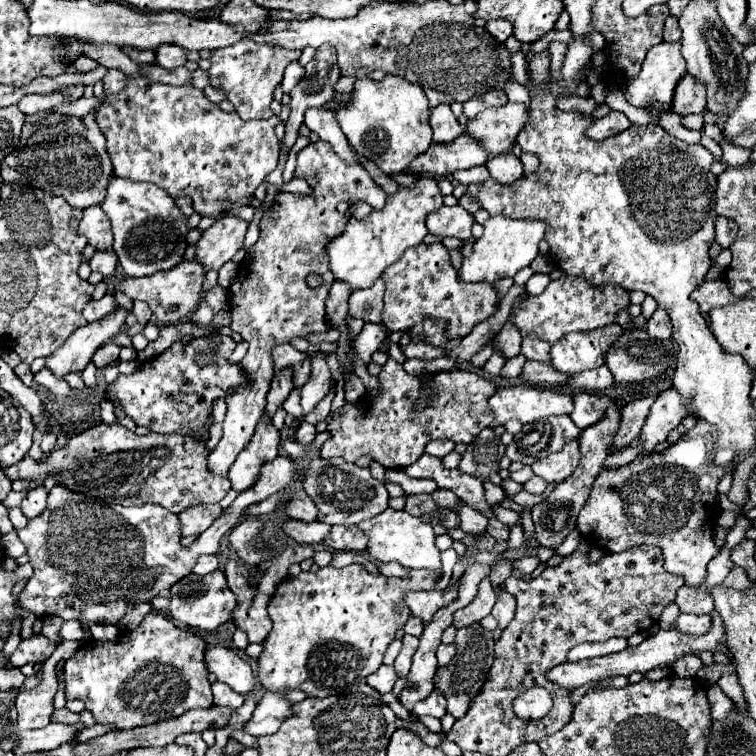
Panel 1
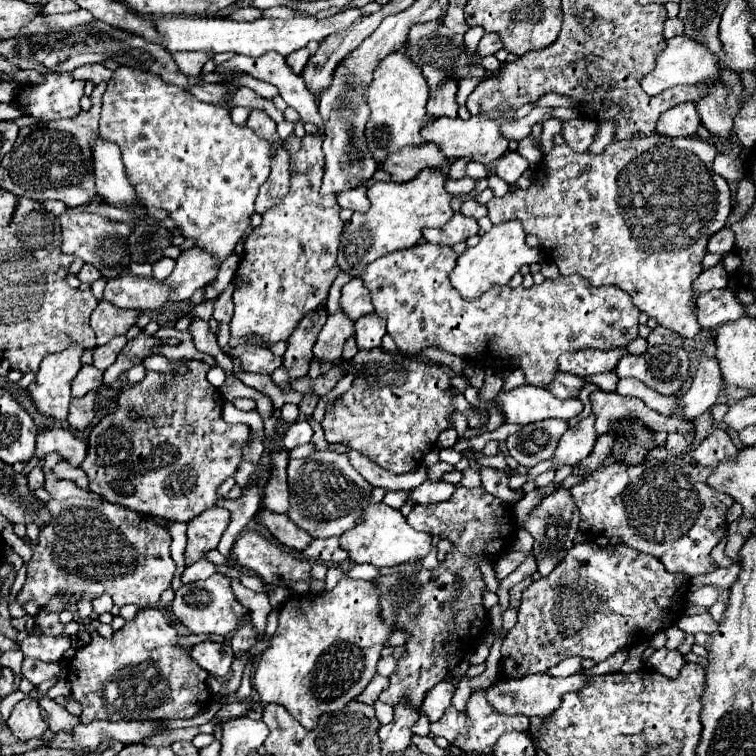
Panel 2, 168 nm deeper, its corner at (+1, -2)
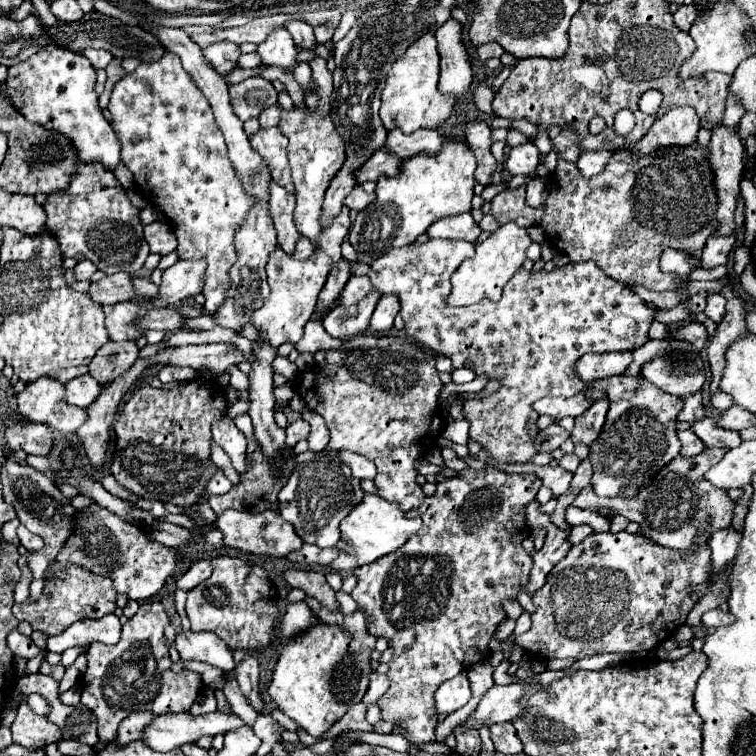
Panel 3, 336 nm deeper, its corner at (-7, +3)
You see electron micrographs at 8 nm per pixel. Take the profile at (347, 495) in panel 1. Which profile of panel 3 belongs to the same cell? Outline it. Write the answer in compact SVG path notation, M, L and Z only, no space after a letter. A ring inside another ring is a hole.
M305 451L297 455L297 469L293 471L289 483L279 493L279 505L281 505L281 517L297 529L297 535L303 539L303 543L313 543L319 547L333 547L341 533L339 523L345 515L351 513L351 509L361 501L363 489L359 485L359 479L351 475L351 469L339 461L337 455L325 451Z

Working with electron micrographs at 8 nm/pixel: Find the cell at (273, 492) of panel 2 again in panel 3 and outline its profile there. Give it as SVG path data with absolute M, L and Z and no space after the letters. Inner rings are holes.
M247 325L241 331L243 337L247 337L253 345L253 355L255 361L251 363L251 373L249 373L249 381L251 381L251 391L249 391L249 415L253 419L253 427L255 427L255 439L261 443L263 453L265 455L279 455L285 449L285 429L277 427L273 415L275 415L275 397L273 397L273 369L271 363L277 357L277 351L273 345L269 345L267 341L261 339L261 333L255 325Z

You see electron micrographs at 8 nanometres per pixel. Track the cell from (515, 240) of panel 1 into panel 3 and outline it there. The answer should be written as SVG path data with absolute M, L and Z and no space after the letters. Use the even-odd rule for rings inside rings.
M507 223L503 227L499 227L497 231L493 231L485 241L477 243L477 253L473 259L465 259L459 269L451 275L451 293L447 297L447 305L451 307L467 307L473 303L479 303L481 299L491 299L497 301L501 297L501 291L505 287L505 283L513 277L515 269L523 265L525 251L531 245L531 239L527 235L527 229L515 225L515 223Z

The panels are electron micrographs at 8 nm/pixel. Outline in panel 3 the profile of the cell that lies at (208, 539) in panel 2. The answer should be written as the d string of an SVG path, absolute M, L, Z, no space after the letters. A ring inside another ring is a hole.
M225 511L223 515L217 517L217 529L223 531L225 543L229 547L247 551L247 553L255 553L255 555L273 555L273 557L285 557L291 551L297 551L303 541L301 537L295 533L293 525L287 523L279 513L273 511L265 511L265 513L243 513L243 511Z

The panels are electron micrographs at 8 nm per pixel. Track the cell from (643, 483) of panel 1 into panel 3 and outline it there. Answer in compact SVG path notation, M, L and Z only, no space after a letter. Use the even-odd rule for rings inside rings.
M705 449L703 453L695 455L695 457L675 457L665 469L661 469L661 473L653 479L653 485L645 487L637 497L633 499L625 499L625 497L597 497L593 493L593 487L587 485L577 497L575 497L575 505L581 509L593 509L595 507L607 507L617 511L619 515L625 515L629 521L635 521L641 525L641 533L645 533L651 541L663 545L663 547L671 547L671 549L689 549L689 545L693 543L695 531L701 529L701 525L705 521L709 521L711 525L711 533L731 527L731 519L733 519L733 507L735 503L727 497L725 491L709 485L703 475L707 469L711 469L715 463L721 461L721 457L727 453L727 449Z

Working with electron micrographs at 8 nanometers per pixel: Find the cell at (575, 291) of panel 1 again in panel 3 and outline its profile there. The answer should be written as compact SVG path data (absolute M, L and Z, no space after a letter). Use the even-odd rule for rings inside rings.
M429 239L425 243L411 243L399 249L391 249L381 255L369 271L369 279L383 295L397 293L401 301L401 315L405 319L405 333L421 347L429 347L451 359L453 367L469 367L477 375L497 379L501 387L485 399L471 399L463 403L463 417L471 423L469 439L477 441L483 451L497 463L529 463L537 455L533 445L539 427L539 413L531 407L545 395L573 397L583 391L585 383L577 377L575 363L585 353L605 351L633 351L649 341L649 325L655 319L655 309L649 307L631 287L607 277L593 261L567 263L553 271L527 271L517 269L511 281L503 287L503 297L495 301L479 301L471 307L449 307L445 295L449 295L451 273L468 258L475 255L475 245L467 241Z

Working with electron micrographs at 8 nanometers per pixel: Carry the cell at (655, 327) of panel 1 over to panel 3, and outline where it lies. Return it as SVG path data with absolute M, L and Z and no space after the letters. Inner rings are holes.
M697 321L681 327L681 329L679 329L677 333L673 333L673 335L675 335L677 339L681 339L681 341L691 343L691 345L697 347L697 349L703 349L703 347L707 345L707 339L709 339L703 323L697 323Z

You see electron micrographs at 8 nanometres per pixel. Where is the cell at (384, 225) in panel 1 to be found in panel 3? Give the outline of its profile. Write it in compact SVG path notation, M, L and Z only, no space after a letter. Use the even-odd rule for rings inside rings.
M451 137L441 153L417 153L417 157L401 161L399 173L395 177L379 177L375 187L377 199L373 205L357 213L357 219L349 231L349 243L355 247L359 261L373 263L389 249L413 243L437 219L471 211L475 167L477 161L469 145Z

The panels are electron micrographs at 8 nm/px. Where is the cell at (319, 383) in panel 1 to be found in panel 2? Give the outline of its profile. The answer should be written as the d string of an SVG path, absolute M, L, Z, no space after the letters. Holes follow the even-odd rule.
M343 312L329 314L329 318L313 346L315 360L321 366L321 376L325 376L335 366L337 360L341 360L343 346L353 332L355 332L353 322L349 322L349 318L345 318Z

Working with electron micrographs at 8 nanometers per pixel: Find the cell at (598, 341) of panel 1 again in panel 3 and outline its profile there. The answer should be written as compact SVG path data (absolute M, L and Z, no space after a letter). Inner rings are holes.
M631 351L617 353L587 353L577 361L577 373L585 383L593 383L597 379L623 375L631 363Z

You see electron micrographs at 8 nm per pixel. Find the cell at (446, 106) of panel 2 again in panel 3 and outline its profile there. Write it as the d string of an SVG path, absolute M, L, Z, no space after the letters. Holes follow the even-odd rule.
M453 17L435 31L441 55L441 93L463 95L471 85L471 63L463 45L463 25Z

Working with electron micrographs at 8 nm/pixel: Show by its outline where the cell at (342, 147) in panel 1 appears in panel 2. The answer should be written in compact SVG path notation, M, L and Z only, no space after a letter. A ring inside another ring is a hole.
M235 54L231 60L217 66L215 72L225 72L225 70L243 70L259 80L275 84L281 92L281 98L287 102L287 106L299 112L303 122L311 122L317 128L323 126L323 118L317 110L317 102L313 94L309 96L309 90L305 90L305 82L301 82L301 76L289 70L281 54L265 54L261 58L249 58L249 56Z

